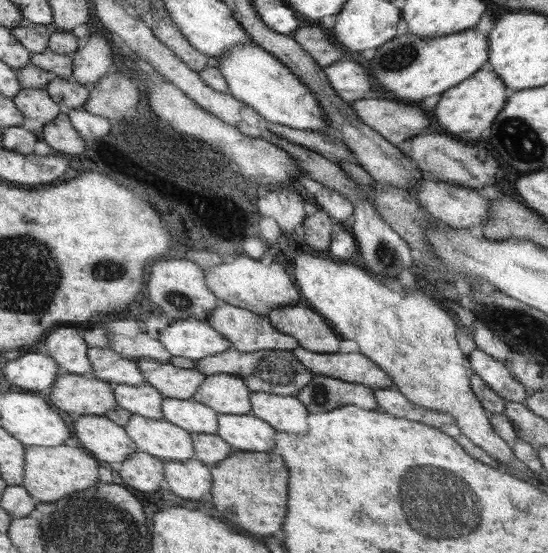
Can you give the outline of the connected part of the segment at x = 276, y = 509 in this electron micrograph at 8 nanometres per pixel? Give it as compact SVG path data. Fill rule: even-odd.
M234 450L226 459L219 461L210 467L213 483L216 483L216 489L212 491L212 505L218 515L234 523L236 527L244 529L250 535L272 535L282 527L284 515L286 515L286 483L288 483L288 469L286 463L282 461L283 457L278 453L268 452L249 452Z

